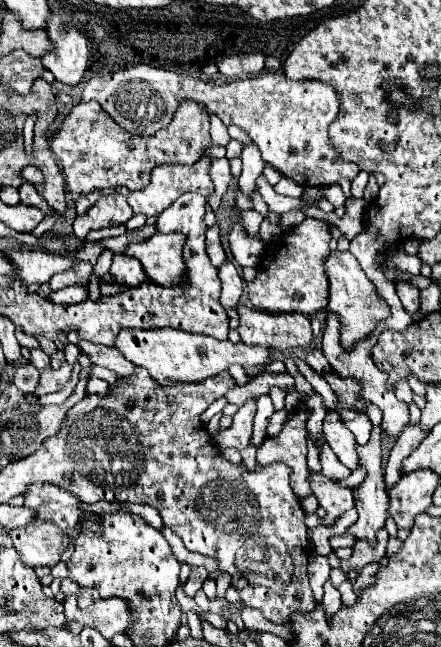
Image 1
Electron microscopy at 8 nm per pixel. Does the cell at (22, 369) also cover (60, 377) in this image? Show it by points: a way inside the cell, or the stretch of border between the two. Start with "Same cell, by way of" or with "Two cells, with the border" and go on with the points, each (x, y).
Two cells, with the border (34, 395), (40, 378), (40, 373)

